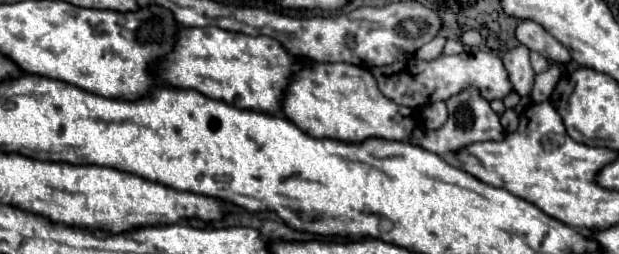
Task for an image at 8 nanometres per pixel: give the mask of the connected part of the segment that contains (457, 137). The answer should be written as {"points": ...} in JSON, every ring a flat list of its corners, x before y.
{"points":[[464,90,462,94,458,94,456,98,446,100,448,104,448,122,438,128,438,130,414,130,414,142,420,144,422,148,438,154,438,156,446,156,446,154,456,154,458,150,462,150,464,146,470,146,472,142,486,142,486,140,500,140,504,138,504,128,500,124,498,114,490,108,490,104,478,94,478,90]]}

